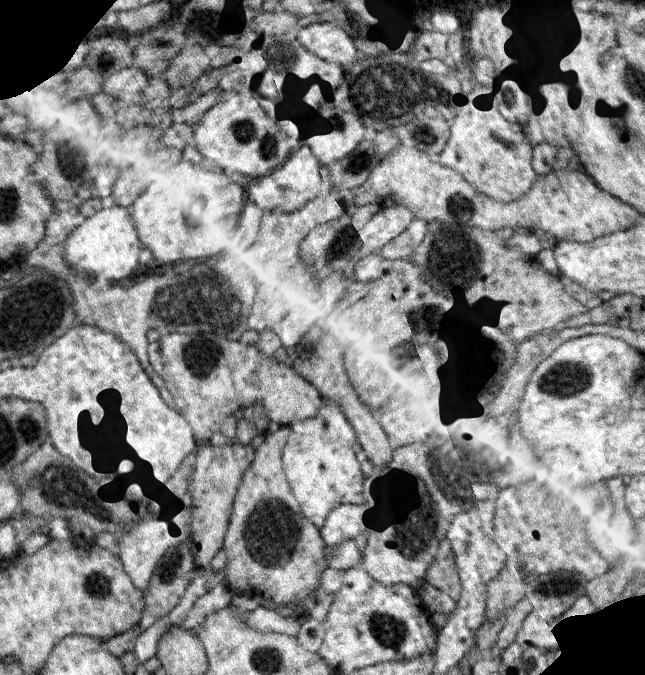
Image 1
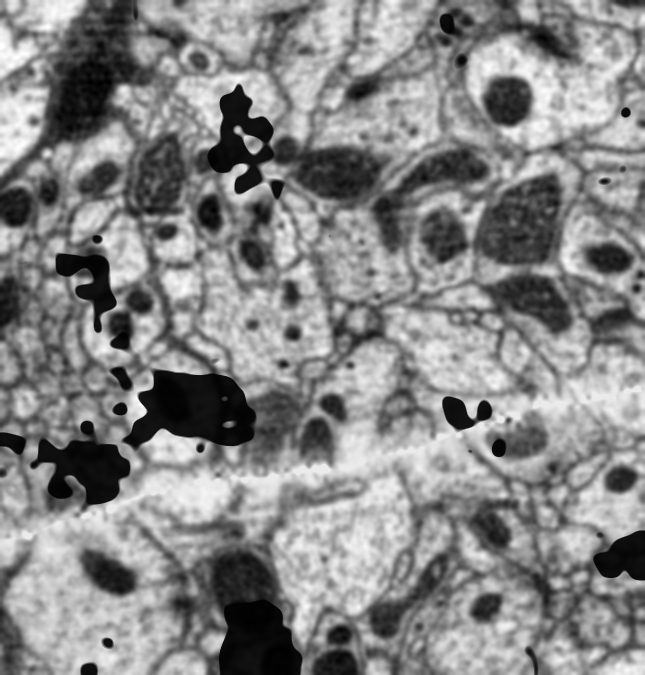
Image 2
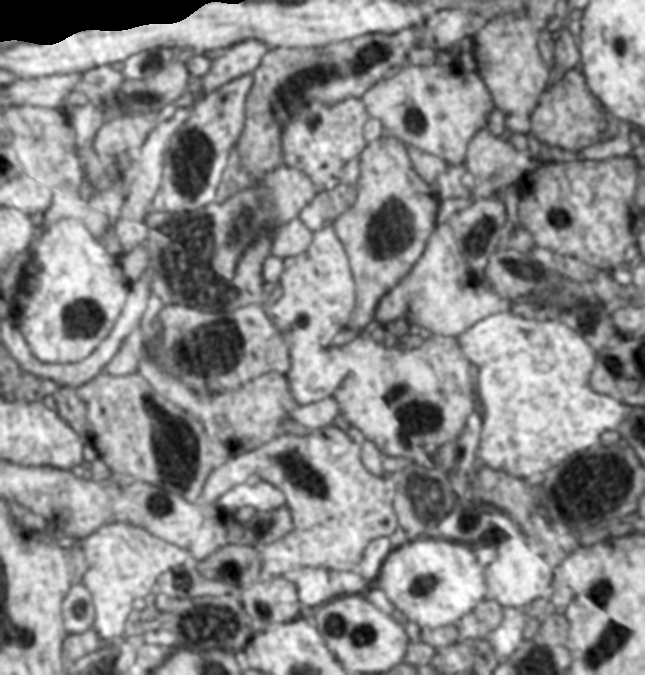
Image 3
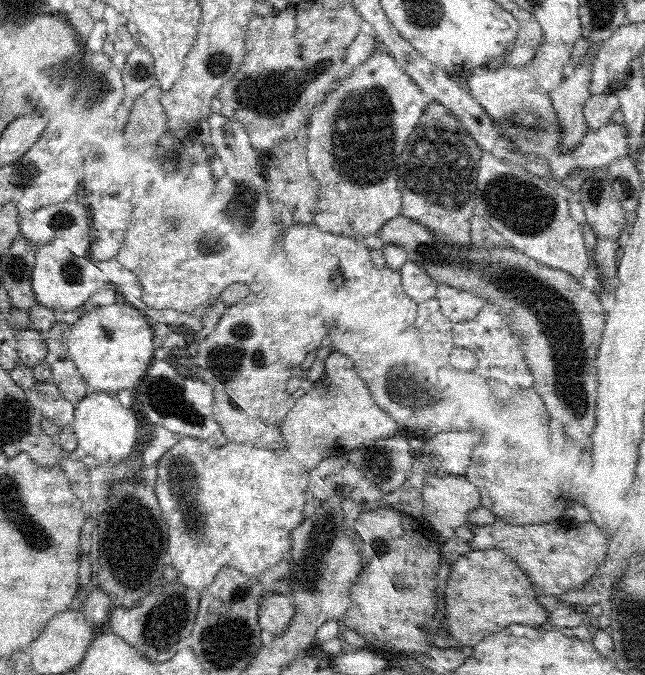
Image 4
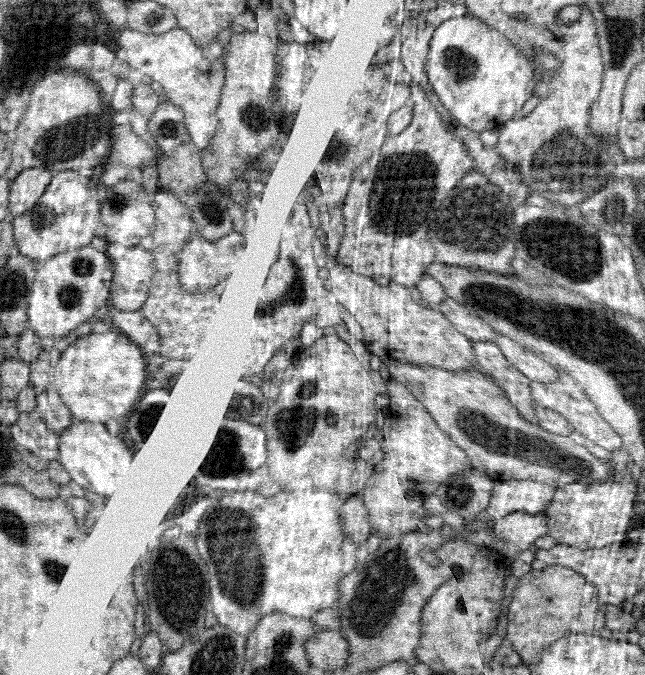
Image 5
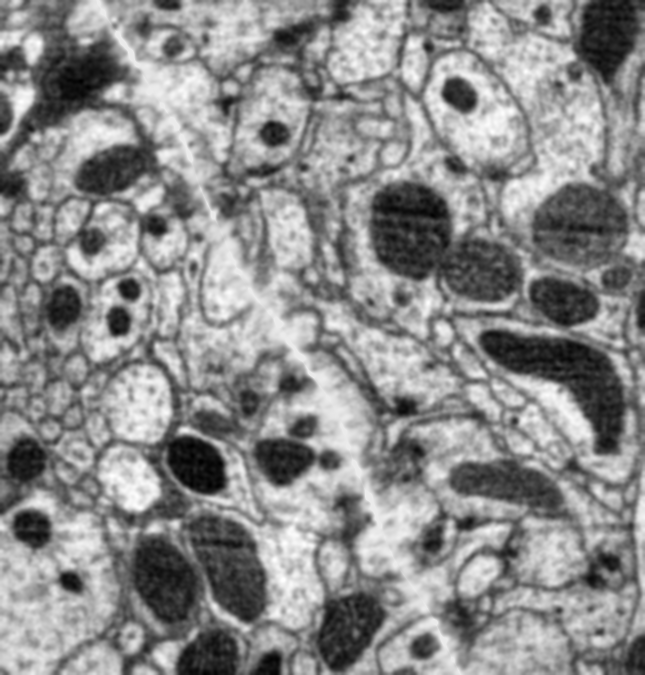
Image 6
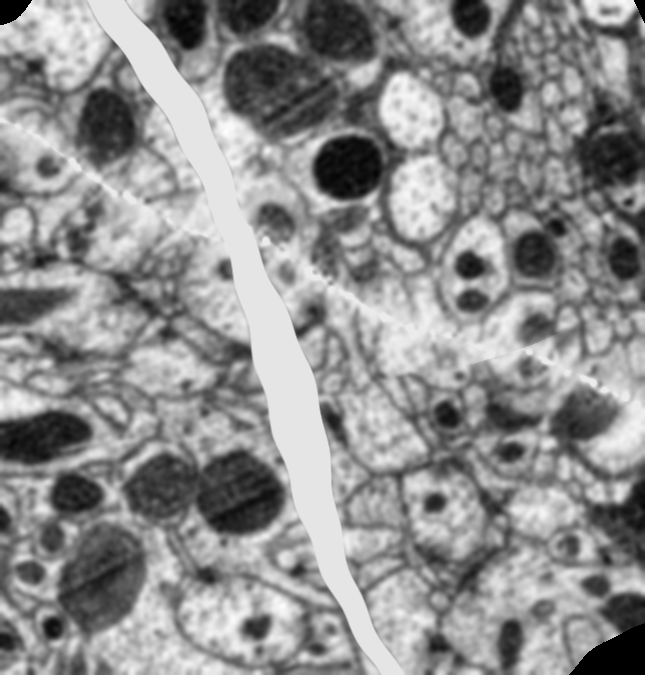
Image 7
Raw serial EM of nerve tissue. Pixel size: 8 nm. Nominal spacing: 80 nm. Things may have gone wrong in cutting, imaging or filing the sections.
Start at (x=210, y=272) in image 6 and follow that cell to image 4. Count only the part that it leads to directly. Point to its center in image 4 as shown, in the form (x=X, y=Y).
(x=199, y=187)

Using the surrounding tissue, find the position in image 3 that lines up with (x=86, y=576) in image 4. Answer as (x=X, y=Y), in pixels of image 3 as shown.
(x=623, y=529)

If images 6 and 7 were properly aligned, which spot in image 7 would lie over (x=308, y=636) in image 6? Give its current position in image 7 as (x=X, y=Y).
(x=135, y=103)

